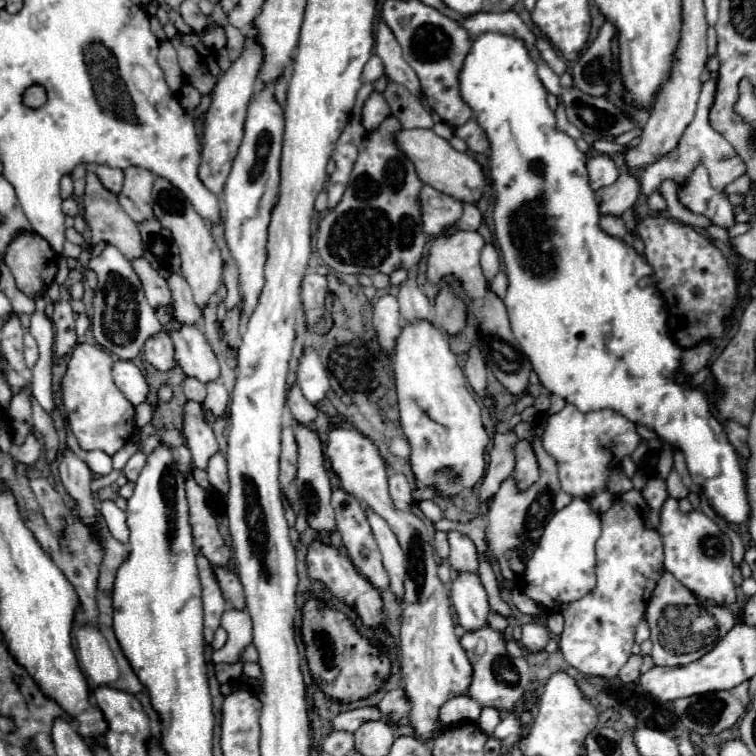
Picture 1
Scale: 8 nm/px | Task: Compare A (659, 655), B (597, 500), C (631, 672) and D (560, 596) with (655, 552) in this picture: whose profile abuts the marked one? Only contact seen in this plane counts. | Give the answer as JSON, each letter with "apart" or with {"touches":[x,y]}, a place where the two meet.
{"A":{"touches":[651,595]},"B":{"touches":[610,506]},"C":{"touches":[623,664]},"D":{"touches":[595,567]}}

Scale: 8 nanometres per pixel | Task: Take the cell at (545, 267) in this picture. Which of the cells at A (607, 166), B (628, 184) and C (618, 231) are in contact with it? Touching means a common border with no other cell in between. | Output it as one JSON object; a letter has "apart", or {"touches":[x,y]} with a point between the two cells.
{"A":{"touches":[587,173]},"B":{"touches":[597,203]},"C":{"touches":[606,232]}}

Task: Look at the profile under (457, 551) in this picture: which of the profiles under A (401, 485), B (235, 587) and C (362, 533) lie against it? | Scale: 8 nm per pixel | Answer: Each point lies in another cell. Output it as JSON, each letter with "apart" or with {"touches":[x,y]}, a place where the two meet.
{"A":"apart","B":"apart","C":"apart"}

